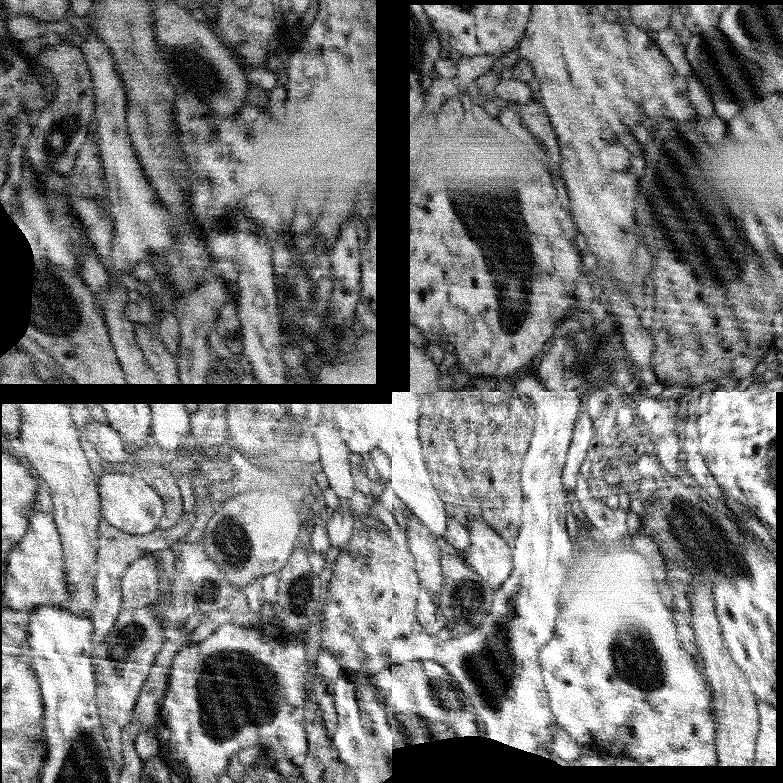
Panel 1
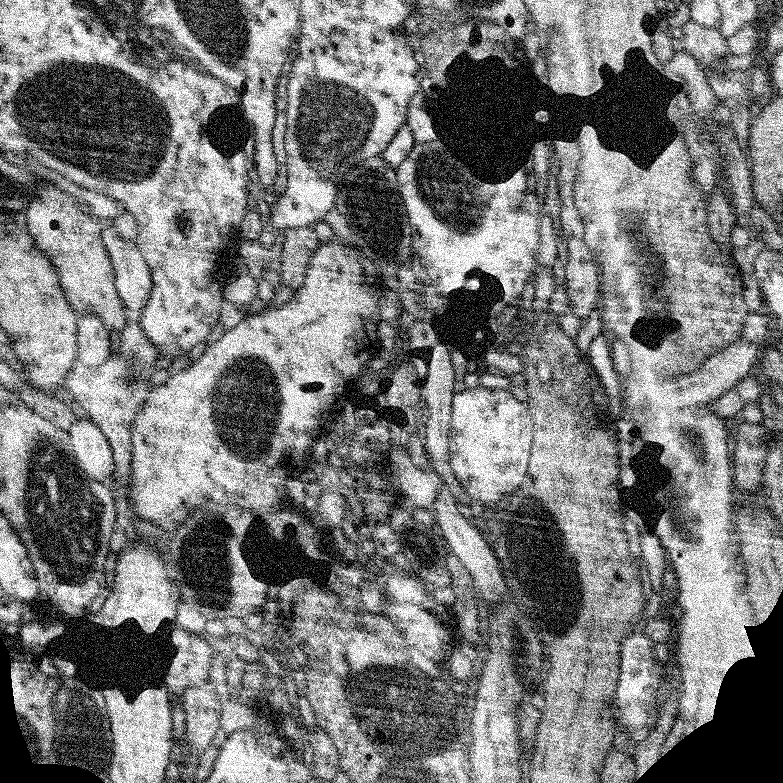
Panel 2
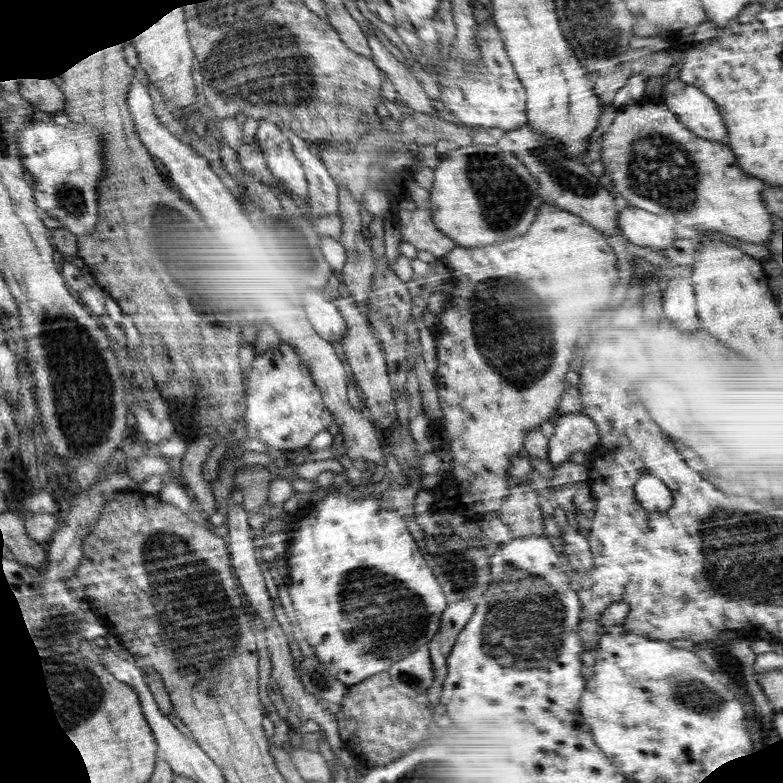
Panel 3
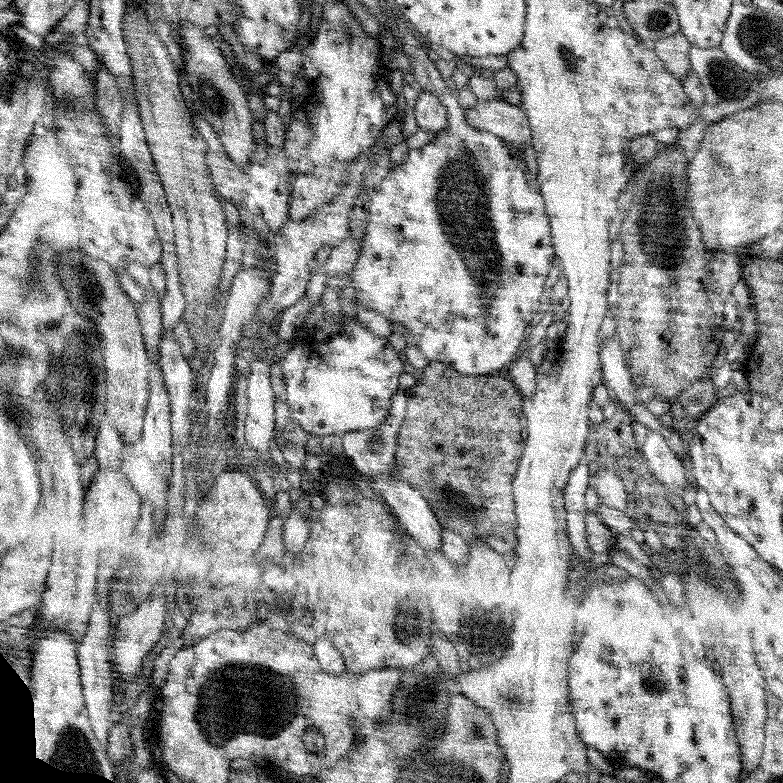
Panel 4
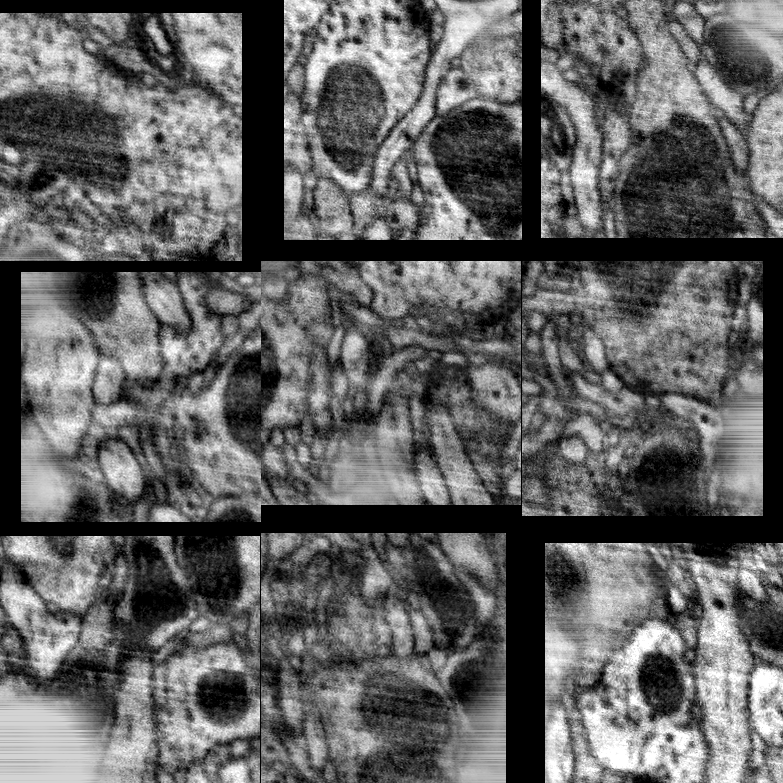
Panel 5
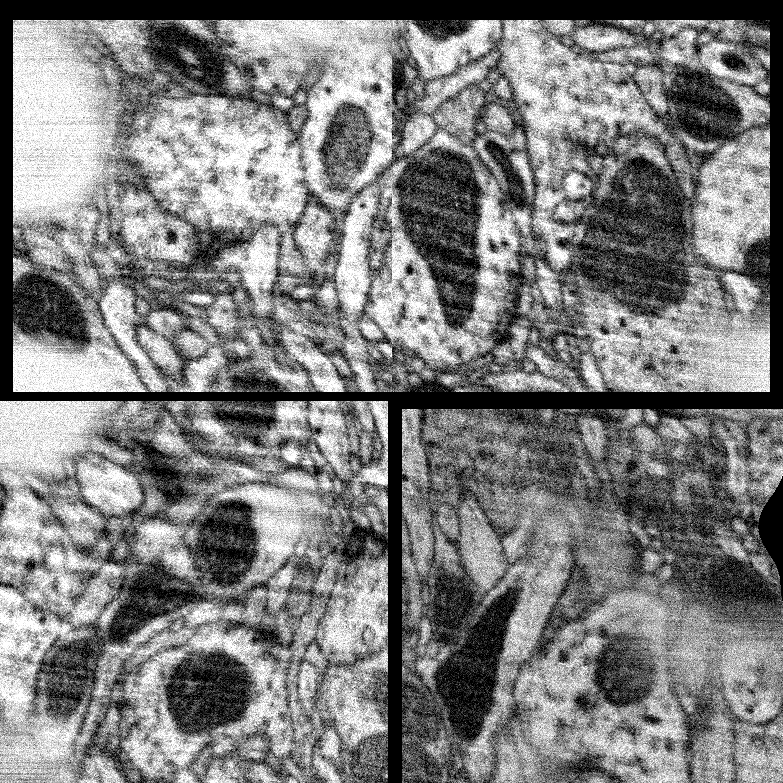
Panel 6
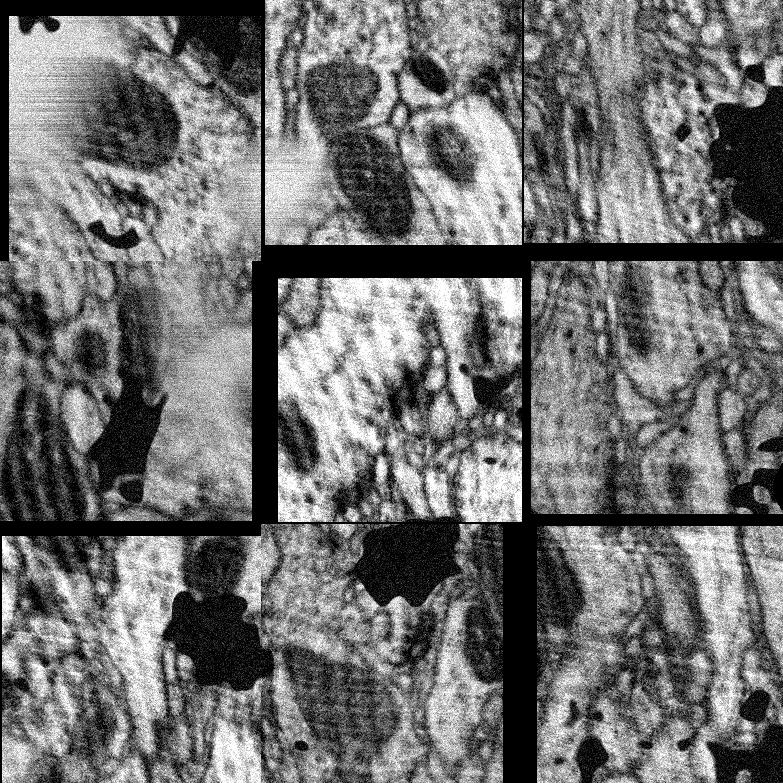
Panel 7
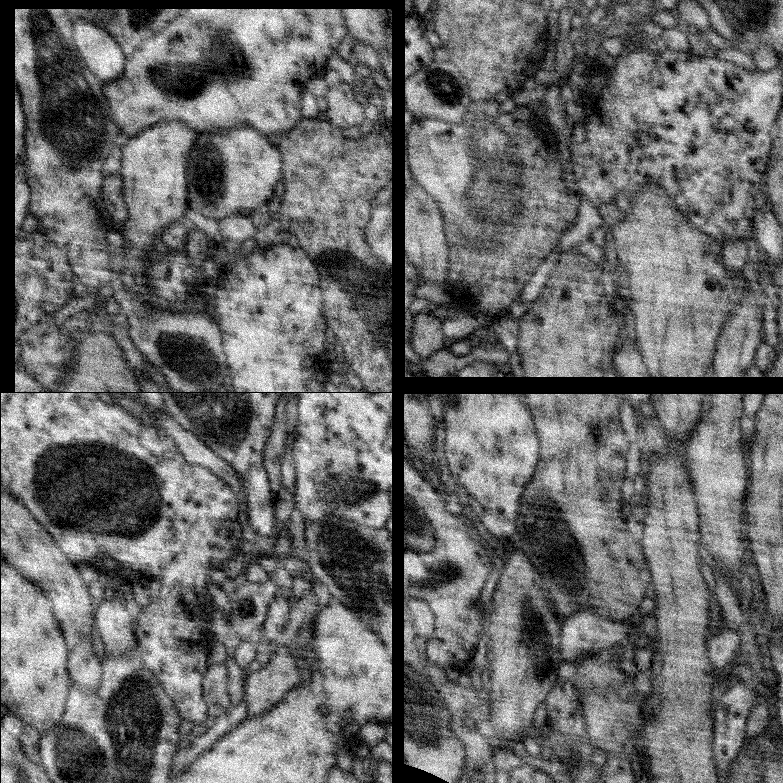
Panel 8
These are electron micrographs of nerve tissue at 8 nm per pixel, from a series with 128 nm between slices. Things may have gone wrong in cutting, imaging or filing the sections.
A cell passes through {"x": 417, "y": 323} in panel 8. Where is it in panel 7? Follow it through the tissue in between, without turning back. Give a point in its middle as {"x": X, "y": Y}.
{"x": 443, "y": 416}

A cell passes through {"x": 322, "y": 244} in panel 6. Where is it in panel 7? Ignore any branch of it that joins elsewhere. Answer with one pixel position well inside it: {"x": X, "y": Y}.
{"x": 305, "y": 300}

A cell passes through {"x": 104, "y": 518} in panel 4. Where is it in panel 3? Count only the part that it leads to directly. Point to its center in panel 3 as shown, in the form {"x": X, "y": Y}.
{"x": 648, "y": 232}

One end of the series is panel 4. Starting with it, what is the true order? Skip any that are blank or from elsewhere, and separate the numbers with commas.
4, 1, 6, 5, 3, 2, 7, 8

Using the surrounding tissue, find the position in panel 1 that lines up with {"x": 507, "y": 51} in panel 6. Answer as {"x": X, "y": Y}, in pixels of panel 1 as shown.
{"x": 533, "y": 26}

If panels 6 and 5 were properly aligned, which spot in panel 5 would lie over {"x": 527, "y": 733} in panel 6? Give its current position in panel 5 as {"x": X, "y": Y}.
{"x": 583, "y": 751}

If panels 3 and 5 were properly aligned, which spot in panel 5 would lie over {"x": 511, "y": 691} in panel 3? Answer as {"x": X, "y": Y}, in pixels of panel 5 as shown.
{"x": 374, "y": 38}

